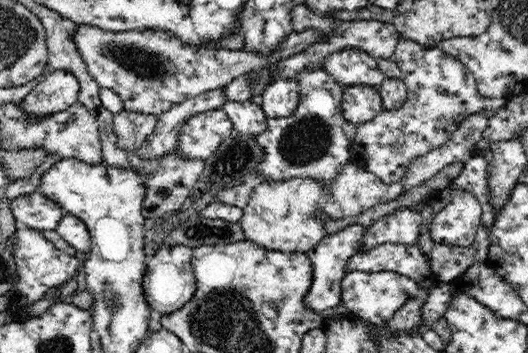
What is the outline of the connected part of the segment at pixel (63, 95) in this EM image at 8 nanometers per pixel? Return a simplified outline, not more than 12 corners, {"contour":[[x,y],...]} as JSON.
{"contour":[[55,70],[19,102],[38,118],[78,101],[77,78]]}

